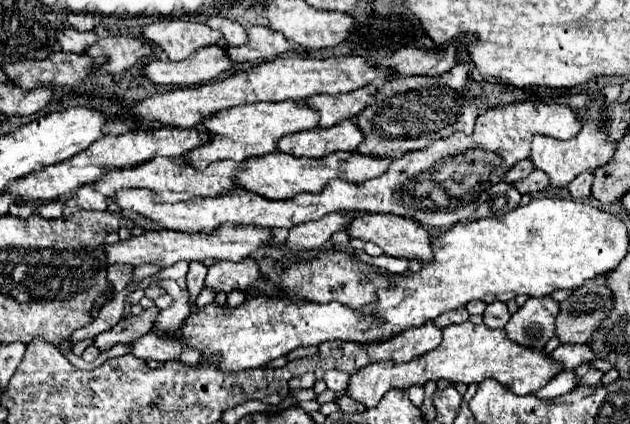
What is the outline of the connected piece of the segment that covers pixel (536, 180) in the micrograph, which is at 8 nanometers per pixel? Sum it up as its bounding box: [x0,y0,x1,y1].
[513,169,549,195]

